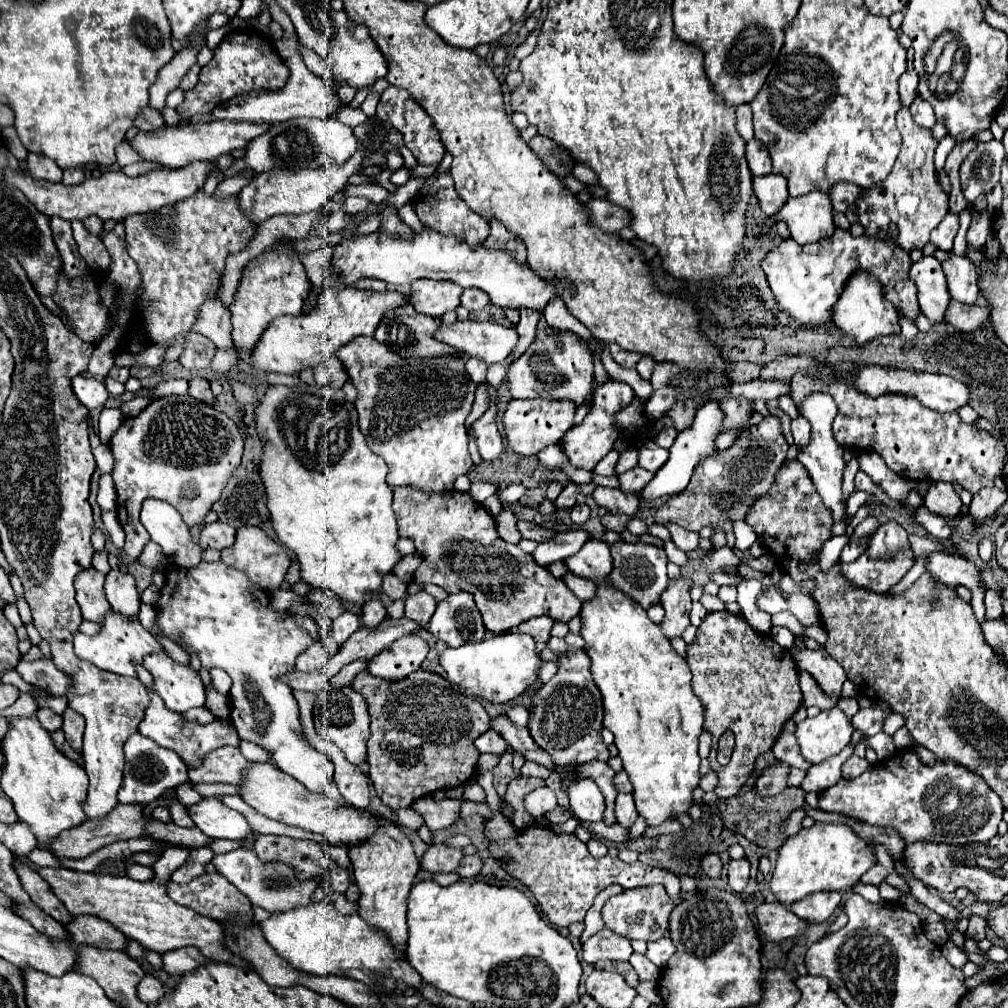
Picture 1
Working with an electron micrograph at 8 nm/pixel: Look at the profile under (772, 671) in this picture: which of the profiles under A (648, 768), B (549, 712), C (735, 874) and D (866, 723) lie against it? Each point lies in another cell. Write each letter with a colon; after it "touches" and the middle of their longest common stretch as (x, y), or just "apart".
A: touches (694, 692)
B: apart
C: apart
D: apart

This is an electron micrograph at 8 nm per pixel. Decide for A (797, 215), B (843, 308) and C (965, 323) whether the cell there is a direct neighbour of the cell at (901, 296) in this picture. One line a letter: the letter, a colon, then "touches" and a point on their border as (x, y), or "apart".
A: touches (812, 242)
B: touches (875, 280)
C: apart

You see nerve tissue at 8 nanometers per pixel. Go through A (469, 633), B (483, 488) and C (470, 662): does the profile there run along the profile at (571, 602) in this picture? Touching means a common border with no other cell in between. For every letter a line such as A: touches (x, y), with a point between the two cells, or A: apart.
A: touches (476, 607)
B: touches (474, 499)
C: touches (499, 634)

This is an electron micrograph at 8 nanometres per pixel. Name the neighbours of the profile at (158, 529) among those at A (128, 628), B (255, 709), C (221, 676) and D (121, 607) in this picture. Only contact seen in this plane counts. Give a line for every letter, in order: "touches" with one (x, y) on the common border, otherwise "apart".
A: apart
B: touches (186, 566)
C: apart
D: apart

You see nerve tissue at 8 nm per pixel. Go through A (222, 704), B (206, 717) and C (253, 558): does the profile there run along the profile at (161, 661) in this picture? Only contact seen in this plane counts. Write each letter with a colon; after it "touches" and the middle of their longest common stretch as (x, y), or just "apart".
A: touches (205, 697)
B: touches (193, 708)
C: apart

